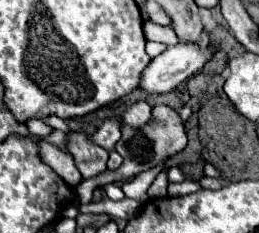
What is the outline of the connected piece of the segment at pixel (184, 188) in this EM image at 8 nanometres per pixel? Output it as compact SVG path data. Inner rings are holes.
M179 182L179 184L169 184L169 196L185 196L201 190L197 182Z

